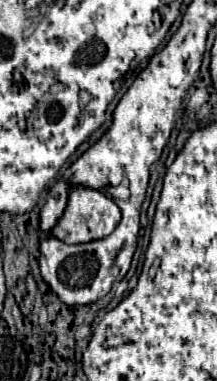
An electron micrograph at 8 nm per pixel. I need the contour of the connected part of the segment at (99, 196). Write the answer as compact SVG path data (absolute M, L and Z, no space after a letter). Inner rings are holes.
M75 187L69 195L69 203L67 203L63 217L49 231L49 237L55 237L63 243L87 243L87 241L95 241L95 239L103 239L103 237L111 235L113 229L119 225L119 221L121 221L121 211L113 203L113 199L109 199L101 191Z

